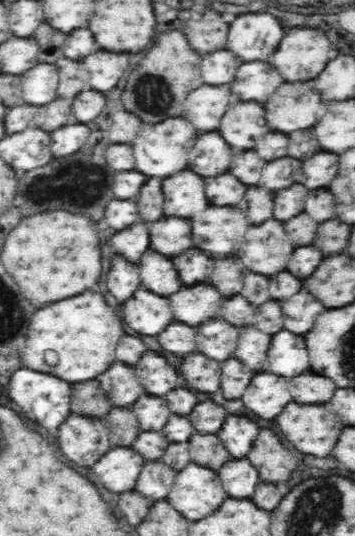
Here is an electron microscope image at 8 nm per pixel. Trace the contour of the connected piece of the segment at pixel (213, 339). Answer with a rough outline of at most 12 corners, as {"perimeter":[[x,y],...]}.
{"perimeter":[[211,322],[197,334],[197,350],[227,360],[237,348],[239,328]]}

